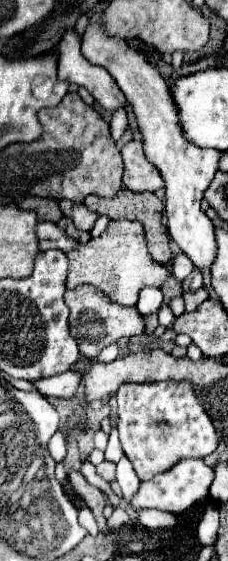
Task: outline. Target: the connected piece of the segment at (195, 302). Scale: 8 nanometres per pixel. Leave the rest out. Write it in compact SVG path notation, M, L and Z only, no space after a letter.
M199 289L197 293L187 293L187 297L183 297L183 299L185 299L185 311L193 313L207 297L209 297L209 295L207 295L205 289Z

